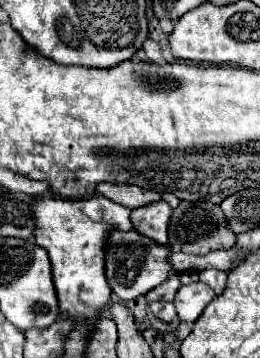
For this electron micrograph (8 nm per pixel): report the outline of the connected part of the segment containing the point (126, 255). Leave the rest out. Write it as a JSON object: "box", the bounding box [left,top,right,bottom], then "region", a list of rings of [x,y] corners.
{"box":[107,230,173,302],"region":[[[137,230],[111,232],[109,244],[107,244],[107,280],[111,290],[117,294],[119,300],[125,300],[125,302],[147,294],[147,290],[153,290],[155,286],[159,286],[171,276],[173,268],[167,262],[169,256],[171,256],[171,250],[167,246],[161,246],[149,240]]]}

